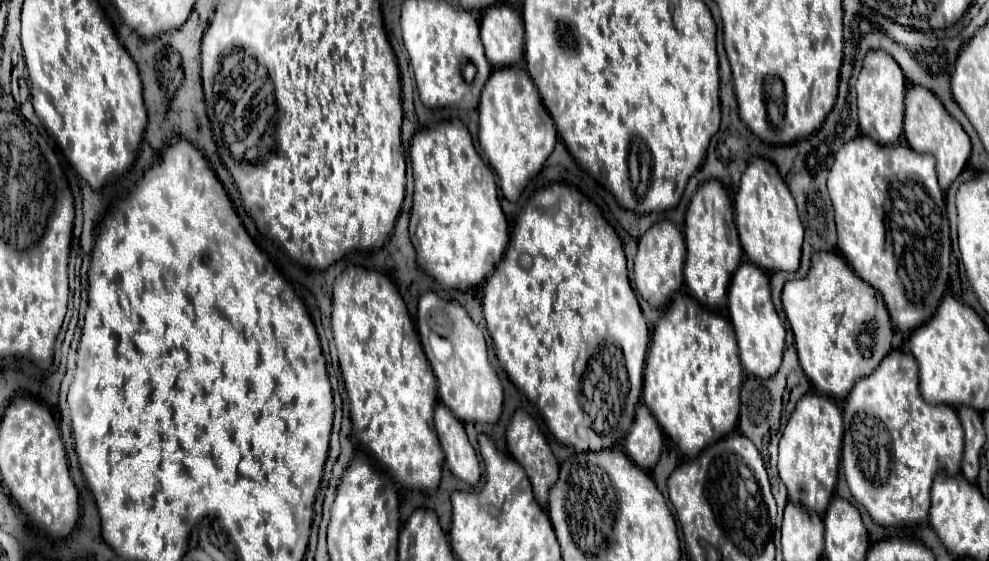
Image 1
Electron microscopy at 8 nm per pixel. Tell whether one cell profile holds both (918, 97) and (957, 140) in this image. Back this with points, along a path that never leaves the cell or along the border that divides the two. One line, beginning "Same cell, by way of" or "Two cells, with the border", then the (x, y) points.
Same cell, by way of (947, 122)

